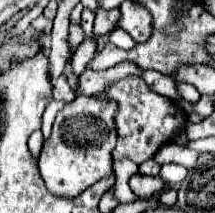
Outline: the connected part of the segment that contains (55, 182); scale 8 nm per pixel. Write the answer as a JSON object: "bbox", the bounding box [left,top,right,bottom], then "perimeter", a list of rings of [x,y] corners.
{"bbox":[38,97,116,197],"perimeter":[[[76,97],[72,103],[68,103],[64,109],[58,111],[52,133],[44,141],[40,157],[38,157],[40,177],[44,179],[50,193],[56,193],[60,197],[76,197],[78,193],[88,189],[92,183],[112,173],[112,149],[116,145],[116,127],[112,125],[114,111],[116,111],[116,105],[112,105],[112,101],[104,101],[96,97]]]}

